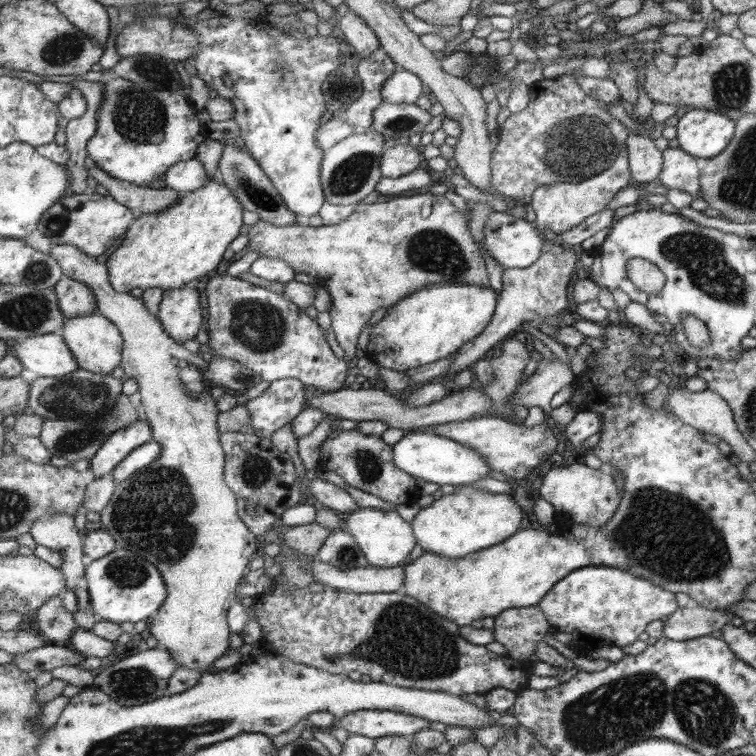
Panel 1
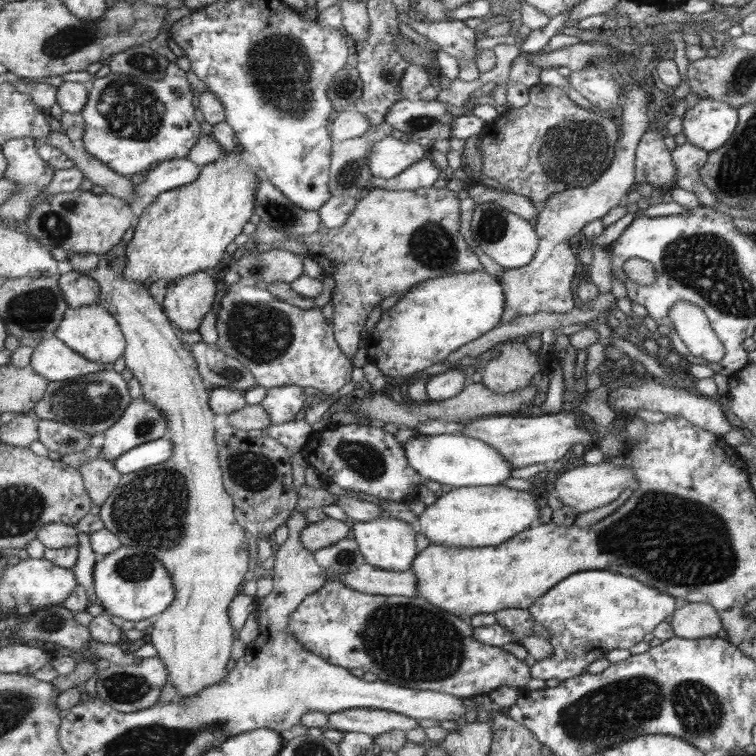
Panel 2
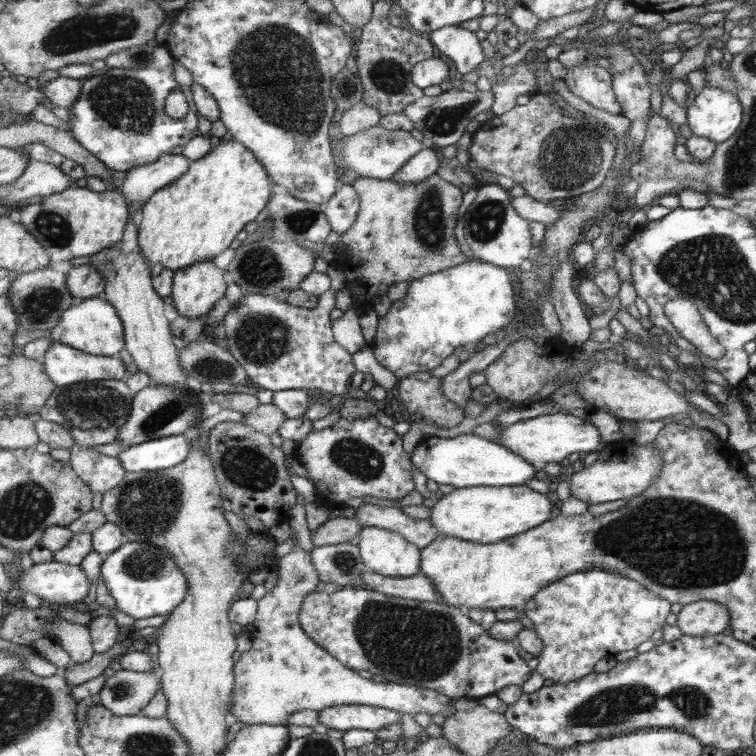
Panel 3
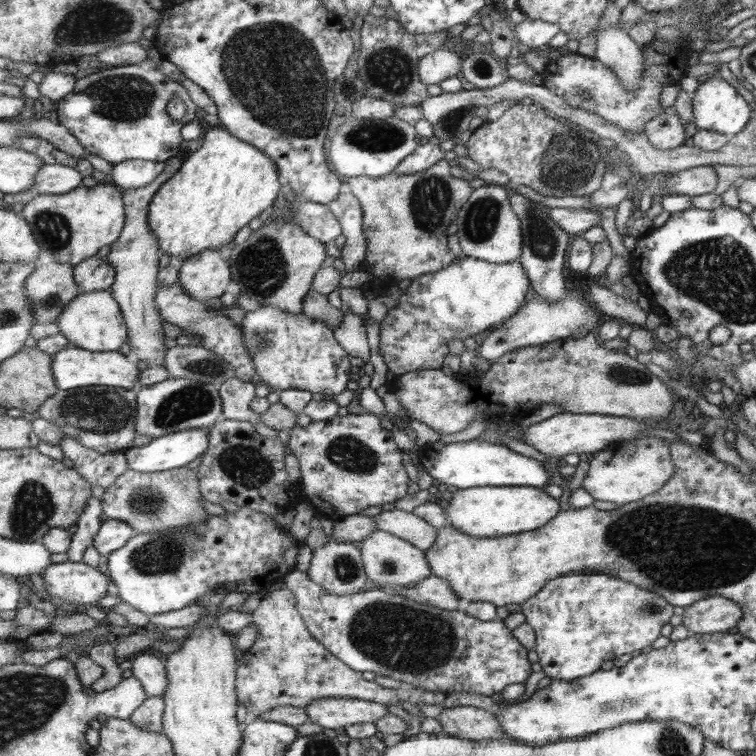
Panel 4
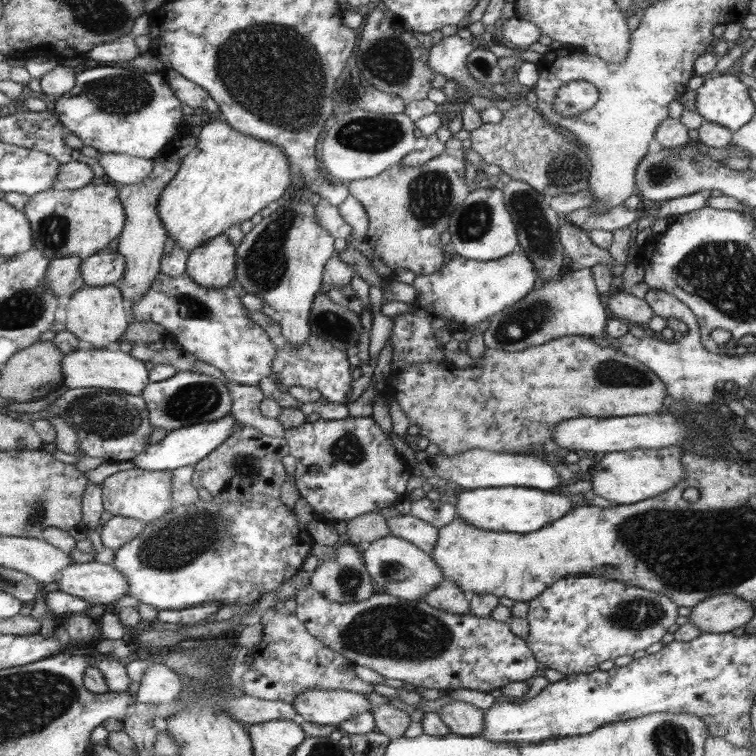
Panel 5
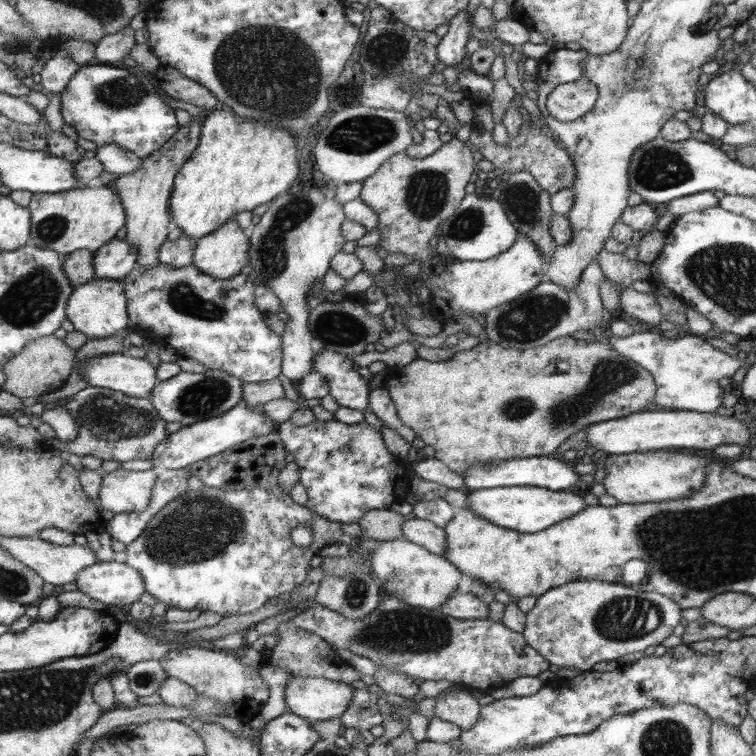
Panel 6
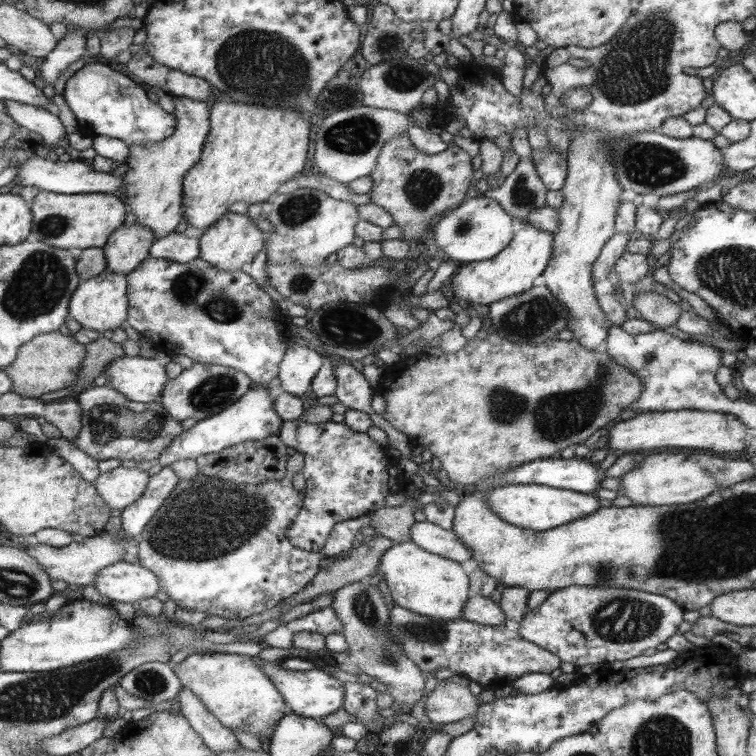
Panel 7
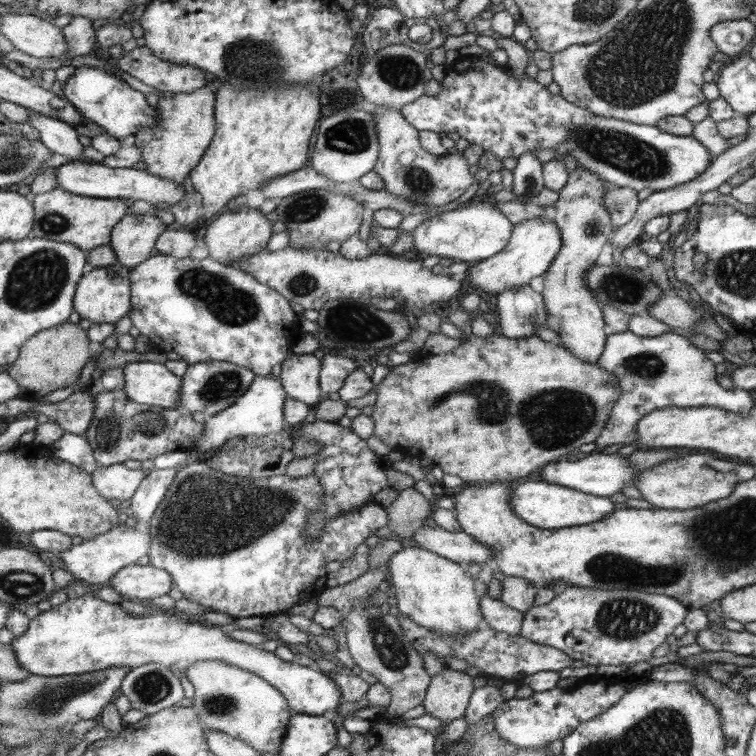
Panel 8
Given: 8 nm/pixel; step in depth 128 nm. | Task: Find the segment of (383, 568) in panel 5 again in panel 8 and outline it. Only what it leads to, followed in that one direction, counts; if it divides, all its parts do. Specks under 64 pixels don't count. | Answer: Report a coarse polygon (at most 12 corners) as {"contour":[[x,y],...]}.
{"contour":[[413,543],[388,581],[399,612],[448,636],[484,624],[465,566]]}

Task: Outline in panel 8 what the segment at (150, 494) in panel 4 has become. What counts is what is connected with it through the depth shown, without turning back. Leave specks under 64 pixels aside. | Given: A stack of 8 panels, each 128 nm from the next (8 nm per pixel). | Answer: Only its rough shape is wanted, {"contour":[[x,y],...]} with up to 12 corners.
{"contour":[[98,466],[91,481],[108,501],[131,501],[146,471]]}

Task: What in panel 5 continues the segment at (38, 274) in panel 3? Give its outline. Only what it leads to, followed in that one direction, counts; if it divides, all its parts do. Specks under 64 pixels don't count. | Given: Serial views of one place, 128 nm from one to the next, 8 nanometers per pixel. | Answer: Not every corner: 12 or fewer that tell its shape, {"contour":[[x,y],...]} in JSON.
{"contour":[[82,258],[50,261],[47,288],[71,296],[85,287]]}

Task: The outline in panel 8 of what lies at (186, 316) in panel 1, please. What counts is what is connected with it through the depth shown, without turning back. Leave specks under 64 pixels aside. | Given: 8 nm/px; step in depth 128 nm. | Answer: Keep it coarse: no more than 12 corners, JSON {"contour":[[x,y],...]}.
{"contour":[[225,210],[206,228],[209,257],[225,265],[267,248],[273,216]]}

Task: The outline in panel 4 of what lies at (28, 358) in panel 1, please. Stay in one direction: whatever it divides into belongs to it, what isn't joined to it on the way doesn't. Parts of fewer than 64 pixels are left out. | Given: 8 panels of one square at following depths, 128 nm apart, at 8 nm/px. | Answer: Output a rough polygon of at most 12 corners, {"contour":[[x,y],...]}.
{"contour":[[68,345],[52,355],[58,390],[139,390],[141,370],[121,352]]}

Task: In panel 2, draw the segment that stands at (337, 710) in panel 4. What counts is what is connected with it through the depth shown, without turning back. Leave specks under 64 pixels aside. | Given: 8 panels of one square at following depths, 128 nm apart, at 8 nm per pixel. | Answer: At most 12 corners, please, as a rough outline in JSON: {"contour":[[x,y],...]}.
{"contour":[[384,709],[328,715],[326,728],[370,736],[414,730],[419,720]]}

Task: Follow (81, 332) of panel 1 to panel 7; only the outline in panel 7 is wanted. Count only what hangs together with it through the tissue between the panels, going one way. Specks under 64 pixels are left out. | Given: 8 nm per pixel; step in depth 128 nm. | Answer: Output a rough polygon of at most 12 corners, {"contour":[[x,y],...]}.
{"contour":[[128,276],[83,280],[70,317],[103,334],[126,322]]}

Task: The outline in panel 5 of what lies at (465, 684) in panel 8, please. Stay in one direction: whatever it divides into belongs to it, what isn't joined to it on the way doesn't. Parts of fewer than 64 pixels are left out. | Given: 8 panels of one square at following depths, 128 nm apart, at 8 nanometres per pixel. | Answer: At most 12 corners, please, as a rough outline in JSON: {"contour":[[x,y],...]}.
{"contour":[[452,702],[437,712],[452,734],[484,735],[486,712]]}

